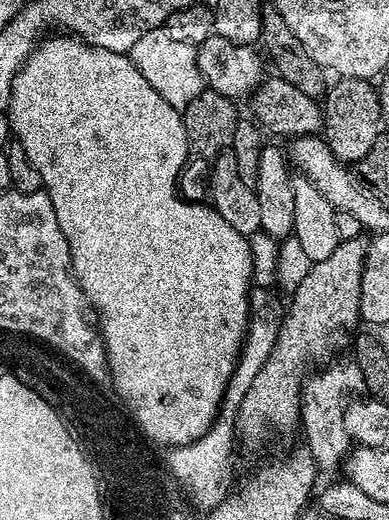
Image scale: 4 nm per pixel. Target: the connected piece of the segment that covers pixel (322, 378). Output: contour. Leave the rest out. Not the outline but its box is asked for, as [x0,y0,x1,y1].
[300,359,366,470]

